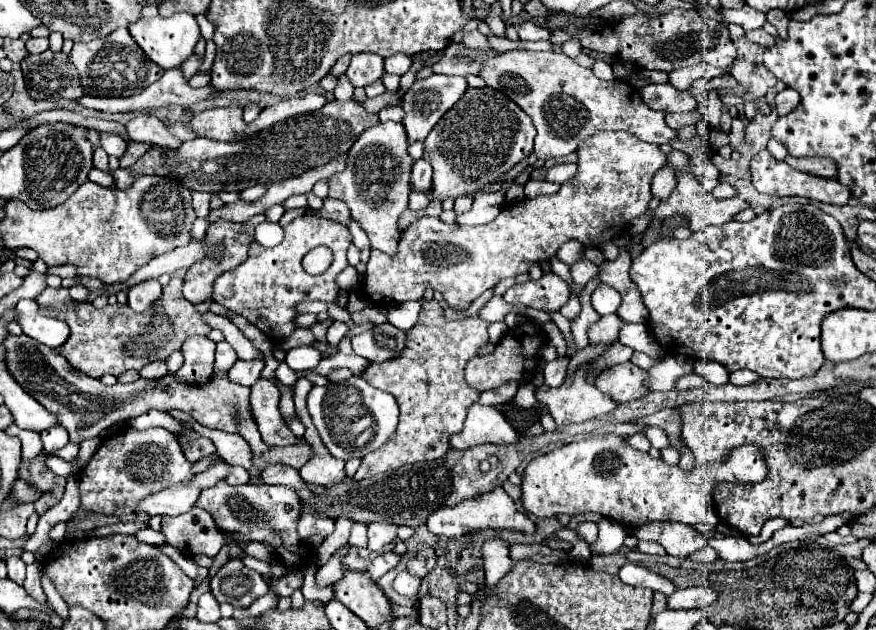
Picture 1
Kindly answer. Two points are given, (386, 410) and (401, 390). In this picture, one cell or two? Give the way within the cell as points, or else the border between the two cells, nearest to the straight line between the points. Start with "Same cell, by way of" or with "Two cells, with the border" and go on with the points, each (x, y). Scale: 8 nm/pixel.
Two cells, with the border (362, 377), (374, 388), (379, 388), (384, 392), (392, 394), (399, 408), (399, 422), (395, 438), (379, 449)

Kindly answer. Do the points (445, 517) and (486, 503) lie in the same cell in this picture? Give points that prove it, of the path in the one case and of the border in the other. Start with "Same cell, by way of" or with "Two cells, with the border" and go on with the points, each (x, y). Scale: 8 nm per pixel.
Same cell, by way of (465, 509)

